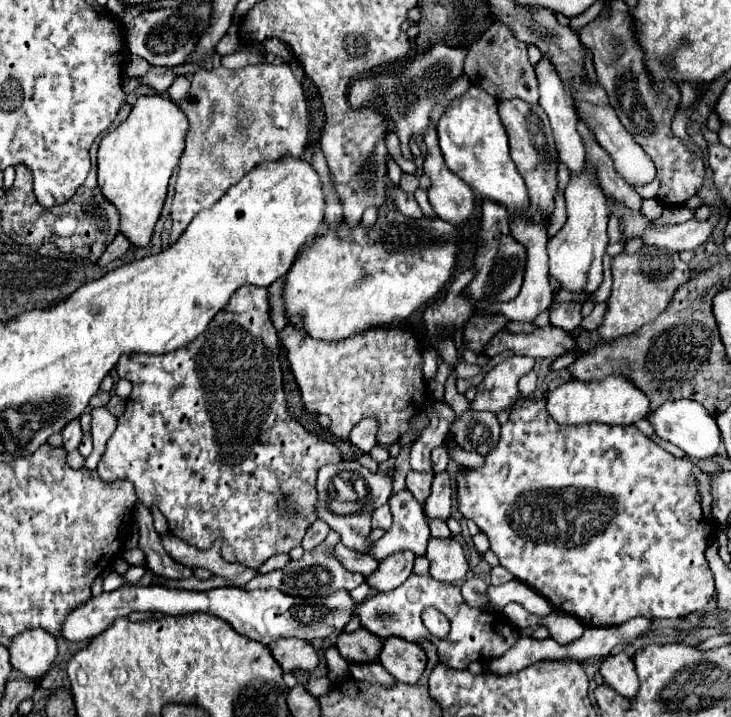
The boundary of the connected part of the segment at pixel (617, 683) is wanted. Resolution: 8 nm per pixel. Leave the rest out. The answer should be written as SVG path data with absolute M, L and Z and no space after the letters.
M625 652L607 656L601 664L601 676L603 676L605 684L611 686L613 690L617 690L621 696L633 698L637 694L639 680L635 674L633 658L627 656Z

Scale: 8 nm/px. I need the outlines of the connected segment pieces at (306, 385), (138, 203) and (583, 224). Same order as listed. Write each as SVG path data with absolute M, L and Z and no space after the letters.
M287 324L279 332L279 340L287 352L305 410L311 414L327 414L331 418L329 432L341 440L347 440L357 422L371 416L379 424L377 444L391 446L411 428L415 408L419 410L427 400L423 348L413 330L377 328L351 340L327 344L303 336Z
M143 94L133 104L129 118L99 142L99 186L107 200L117 206L121 232L135 246L147 246L151 240L167 198L169 178L183 154L187 132L187 116L183 116L177 102L161 94Z
M587 164L587 170L581 176L571 178L565 200L567 200L567 222L565 226L549 238L549 276L561 284L561 290L573 294L593 294L603 282L603 256L607 248L607 206L603 192L595 188L597 176L595 168Z

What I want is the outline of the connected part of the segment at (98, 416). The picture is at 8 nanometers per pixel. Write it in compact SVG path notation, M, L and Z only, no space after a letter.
M95 408L91 410L91 434L93 434L93 451L86 458L85 468L95 470L105 452L107 440L117 428L117 418L107 412L107 408Z

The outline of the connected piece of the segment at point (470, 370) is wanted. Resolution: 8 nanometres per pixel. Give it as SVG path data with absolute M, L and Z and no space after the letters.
M459 362L457 364L457 380L461 380L461 378L473 378L473 376L477 376L481 372L481 368L479 366L471 366L471 364L467 364L467 362Z

